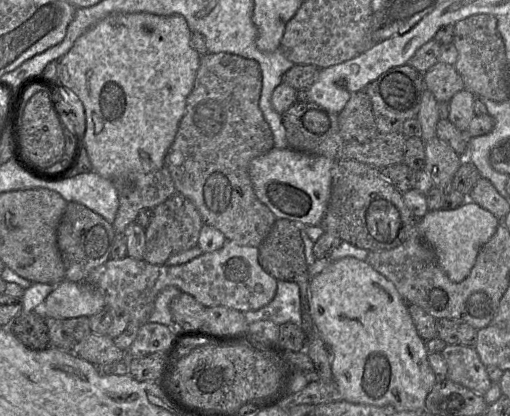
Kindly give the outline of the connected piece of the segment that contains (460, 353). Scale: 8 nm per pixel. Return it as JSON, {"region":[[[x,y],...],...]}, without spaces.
{"region":[[[447,344],[441,351],[447,364],[447,378],[483,396],[491,386],[486,366],[474,346]]]}

